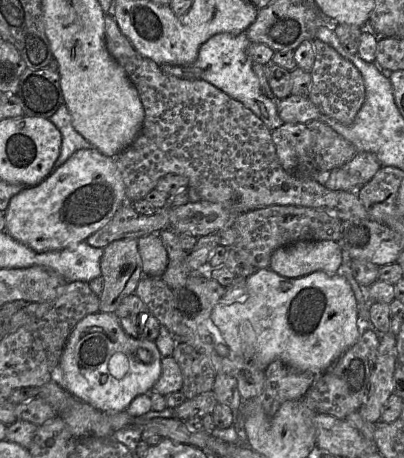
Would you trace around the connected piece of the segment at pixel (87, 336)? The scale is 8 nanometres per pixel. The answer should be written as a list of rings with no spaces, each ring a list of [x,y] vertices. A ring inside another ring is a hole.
[[[97,312],[87,315],[77,323],[65,344],[59,366],[63,372],[64,388],[69,393],[95,409],[110,414],[126,411],[135,397],[150,394],[161,376],[161,360],[162,356],[153,341],[134,339],[128,335],[115,313]],[[139,348],[149,351],[151,355],[149,363],[143,363],[137,358]]]

